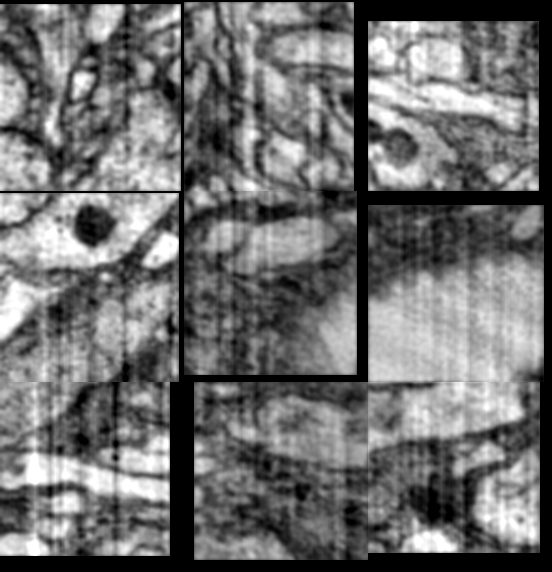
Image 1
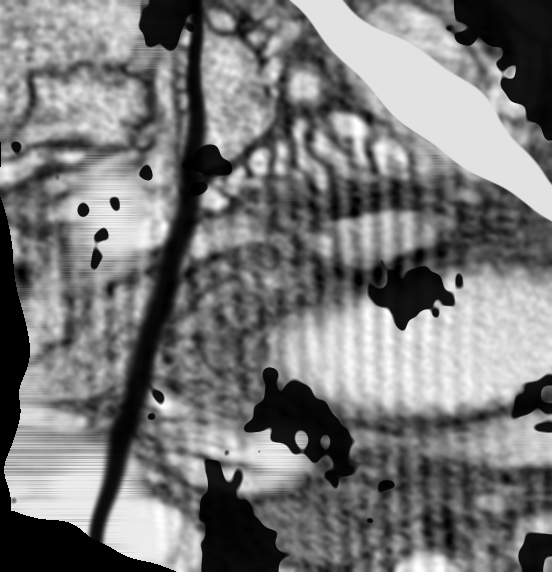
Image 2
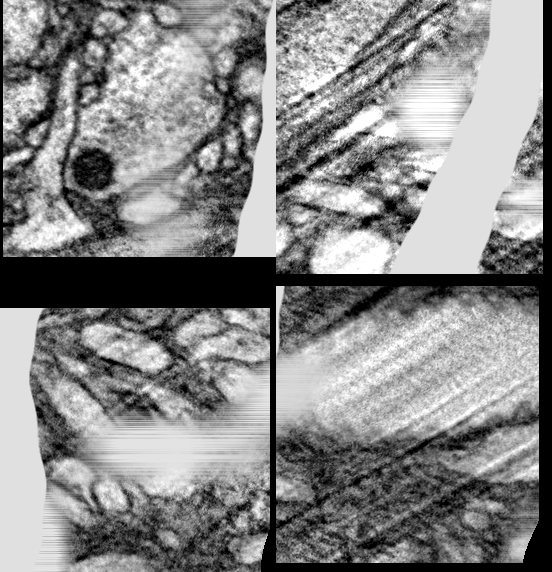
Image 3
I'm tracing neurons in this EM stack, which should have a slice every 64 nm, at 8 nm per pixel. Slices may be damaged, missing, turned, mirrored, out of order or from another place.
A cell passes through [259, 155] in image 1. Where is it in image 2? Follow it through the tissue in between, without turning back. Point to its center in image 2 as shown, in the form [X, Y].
[351, 130]

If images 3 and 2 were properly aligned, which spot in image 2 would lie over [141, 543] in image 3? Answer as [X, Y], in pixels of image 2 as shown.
[425, 199]

